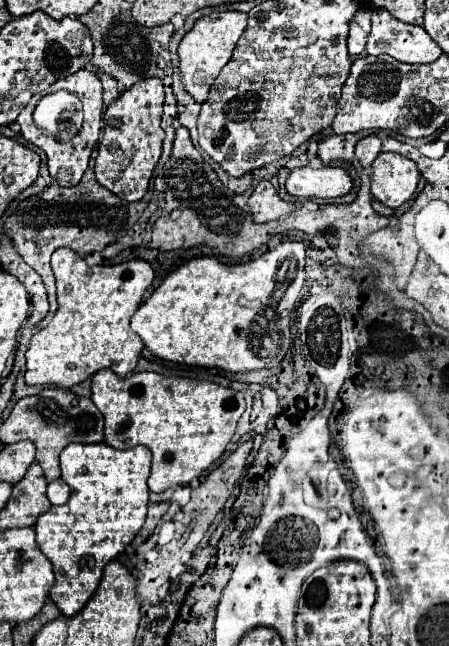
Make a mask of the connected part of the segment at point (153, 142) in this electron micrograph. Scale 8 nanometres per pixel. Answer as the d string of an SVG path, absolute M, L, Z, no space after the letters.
M147 78L141 80L135 88L129 88L115 98L107 110L105 110L105 130L99 140L99 156L95 160L95 178L101 186L117 194L119 198L127 202L137 202L145 196L149 188L149 180L153 174L153 168L161 156L161 144L163 144L163 128L161 128L161 112L163 112L163 82L159 78Z

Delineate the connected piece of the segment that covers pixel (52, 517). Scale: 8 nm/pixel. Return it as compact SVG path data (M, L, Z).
M105 442L99 444L69 444L61 452L61 478L69 484L71 496L63 506L51 506L37 518L35 532L41 552L51 560L55 572L55 584L49 592L53 602L65 616L75 616L87 600L97 590L103 568L107 562L117 558L125 546L137 536L141 526L147 518L147 478L151 474L151 452L149 448L135 446L127 450L117 450L107 446Z

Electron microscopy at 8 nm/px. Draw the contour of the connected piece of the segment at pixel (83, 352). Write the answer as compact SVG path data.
M57 248L51 256L51 268L57 280L59 308L53 320L29 342L25 382L69 390L103 368L125 378L135 370L143 350L143 342L129 328L129 320L155 278L151 264L133 258L115 266L89 266L71 248Z

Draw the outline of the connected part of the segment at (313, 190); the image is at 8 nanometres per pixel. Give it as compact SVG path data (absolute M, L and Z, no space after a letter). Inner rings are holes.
M295 168L285 182L285 188L293 196L305 198L337 198L345 196L353 188L351 176L343 168Z

